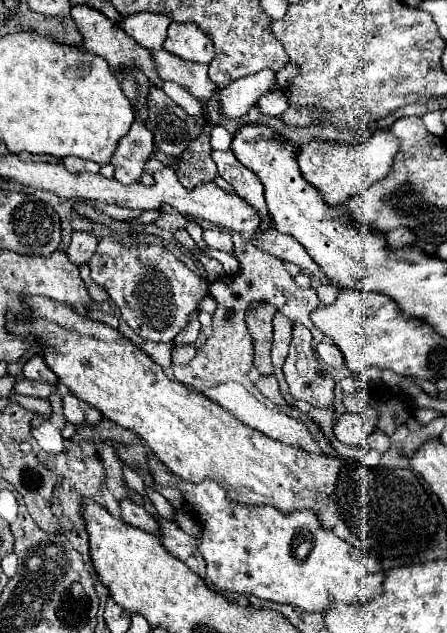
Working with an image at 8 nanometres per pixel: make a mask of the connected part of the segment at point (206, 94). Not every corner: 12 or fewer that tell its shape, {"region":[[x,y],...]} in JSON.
{"region":[[154,55],[164,81],[188,89],[202,105],[216,91],[208,65],[192,65],[180,57]]}

